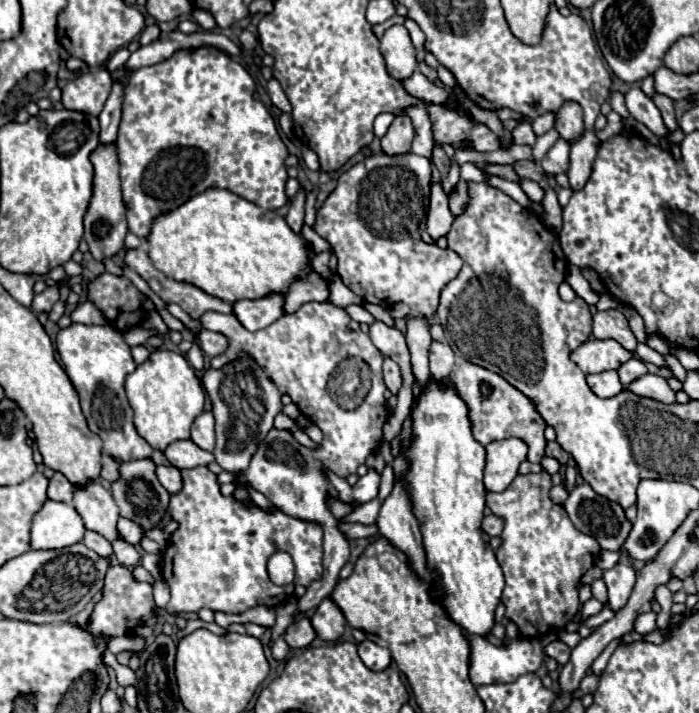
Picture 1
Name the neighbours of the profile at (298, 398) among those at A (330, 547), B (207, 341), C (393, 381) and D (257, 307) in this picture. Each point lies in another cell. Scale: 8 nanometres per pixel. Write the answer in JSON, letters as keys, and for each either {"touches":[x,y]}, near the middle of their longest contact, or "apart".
{"A":{"touches":[316,458]},"B":{"touches":[220,333]},"C":{"touches":[382,373]},"D":{"touches":[257,329]}}

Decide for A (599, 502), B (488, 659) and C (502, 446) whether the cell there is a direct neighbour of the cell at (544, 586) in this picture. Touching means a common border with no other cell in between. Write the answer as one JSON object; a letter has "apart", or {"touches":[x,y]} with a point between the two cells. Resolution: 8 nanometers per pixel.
{"A":{"touches":[582,531]},"B":{"touches":[527,637]},"C":{"touches":[505,489]}}

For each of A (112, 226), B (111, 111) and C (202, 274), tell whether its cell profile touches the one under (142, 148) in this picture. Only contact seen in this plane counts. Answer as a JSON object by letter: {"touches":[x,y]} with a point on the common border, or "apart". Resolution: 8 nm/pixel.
{"A":{"touches":[120,188]},"B":{"touches":[121,109]},"C":{"touches":[203,191]}}

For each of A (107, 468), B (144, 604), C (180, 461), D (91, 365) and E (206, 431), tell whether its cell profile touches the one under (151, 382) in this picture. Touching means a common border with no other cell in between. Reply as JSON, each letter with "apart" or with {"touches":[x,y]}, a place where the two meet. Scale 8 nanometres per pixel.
{"A":"apart","B":"apart","C":{"touches":[175,441]},"D":{"touches":[132,411]},"E":{"touches":[192,423]}}

